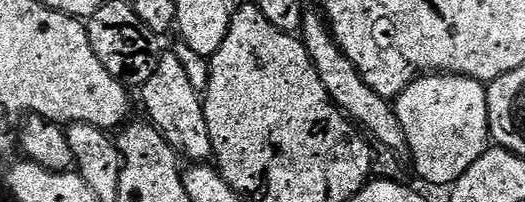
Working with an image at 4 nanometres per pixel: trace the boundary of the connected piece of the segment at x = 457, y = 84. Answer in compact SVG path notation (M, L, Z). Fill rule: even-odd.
M422 74L395 97L399 126L407 134L413 168L429 184L452 186L491 144L487 88L470 76Z

